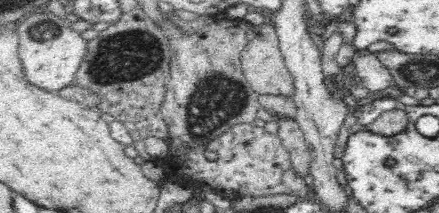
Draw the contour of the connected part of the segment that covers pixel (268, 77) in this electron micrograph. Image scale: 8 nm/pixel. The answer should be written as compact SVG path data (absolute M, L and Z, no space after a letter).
M266 21L258 28L256 36L245 46L239 58L241 60L241 70L247 80L247 84L257 95L274 94L274 96L292 97L295 93L293 74L286 66L279 47L277 32L271 22Z

